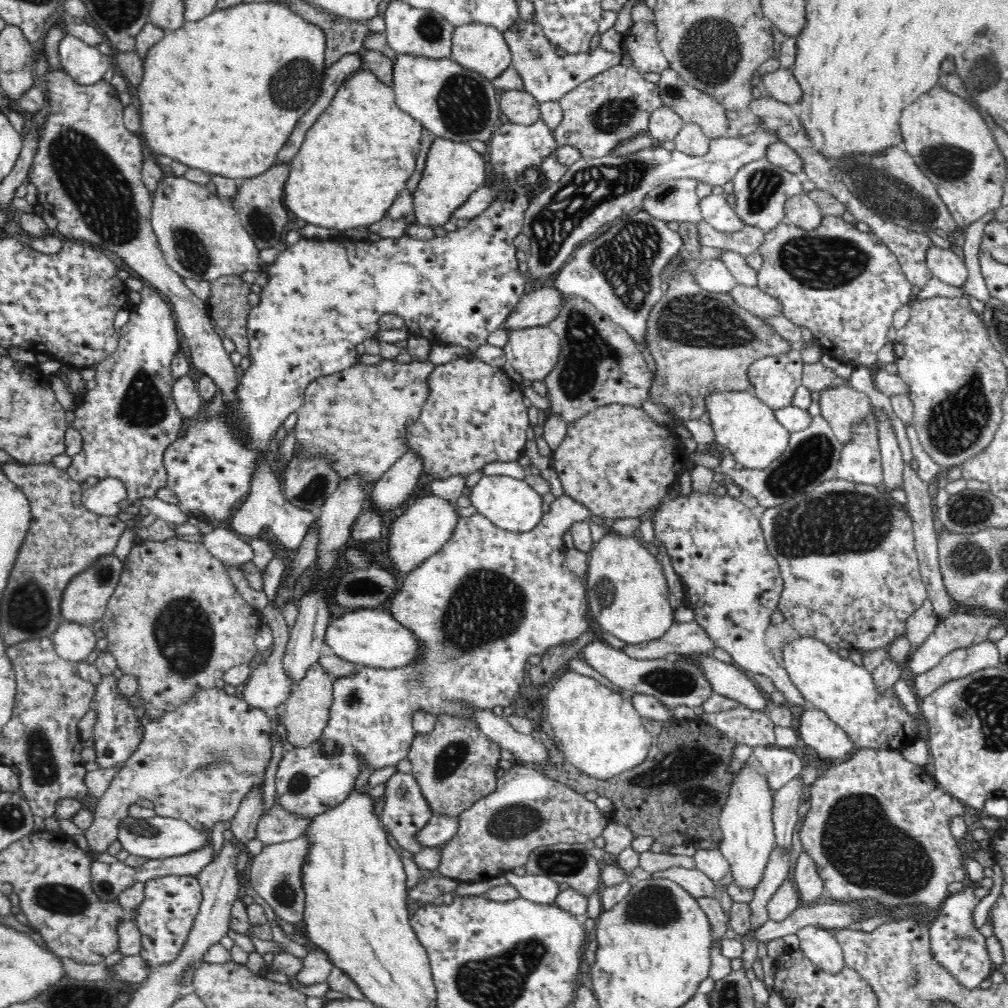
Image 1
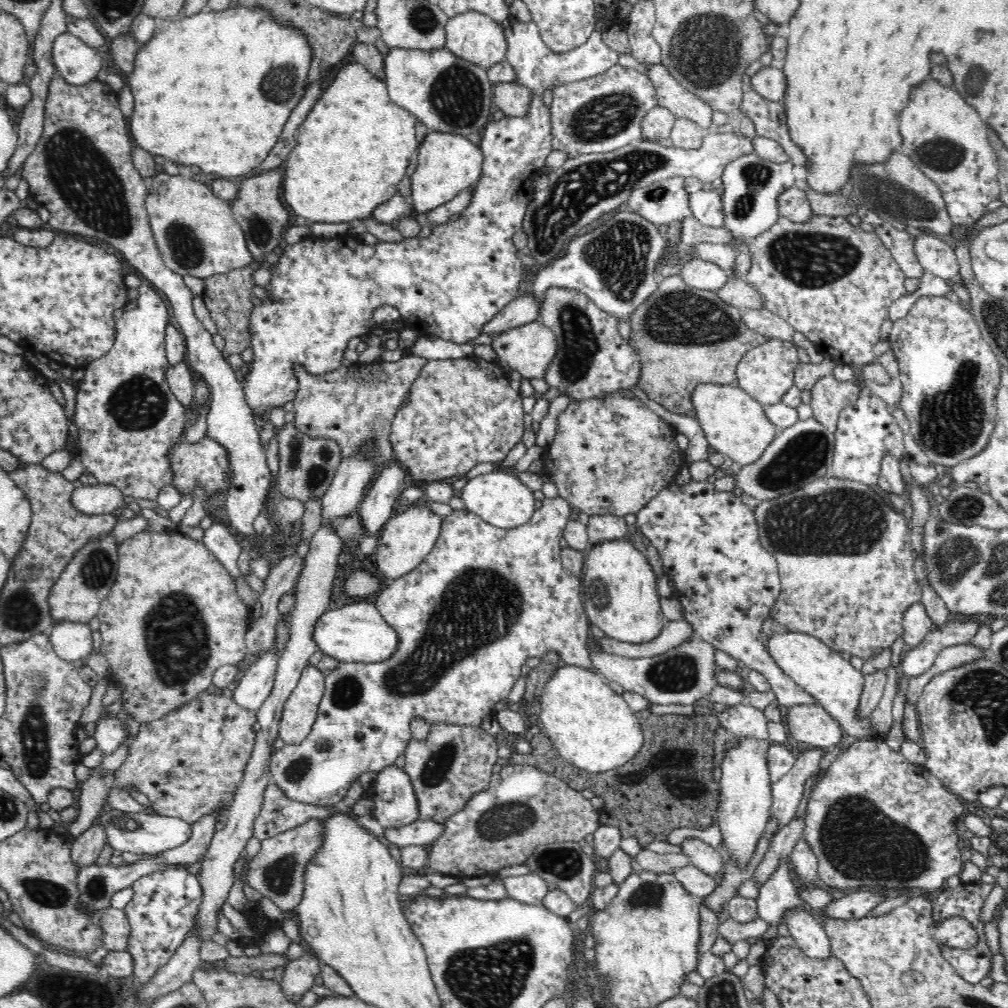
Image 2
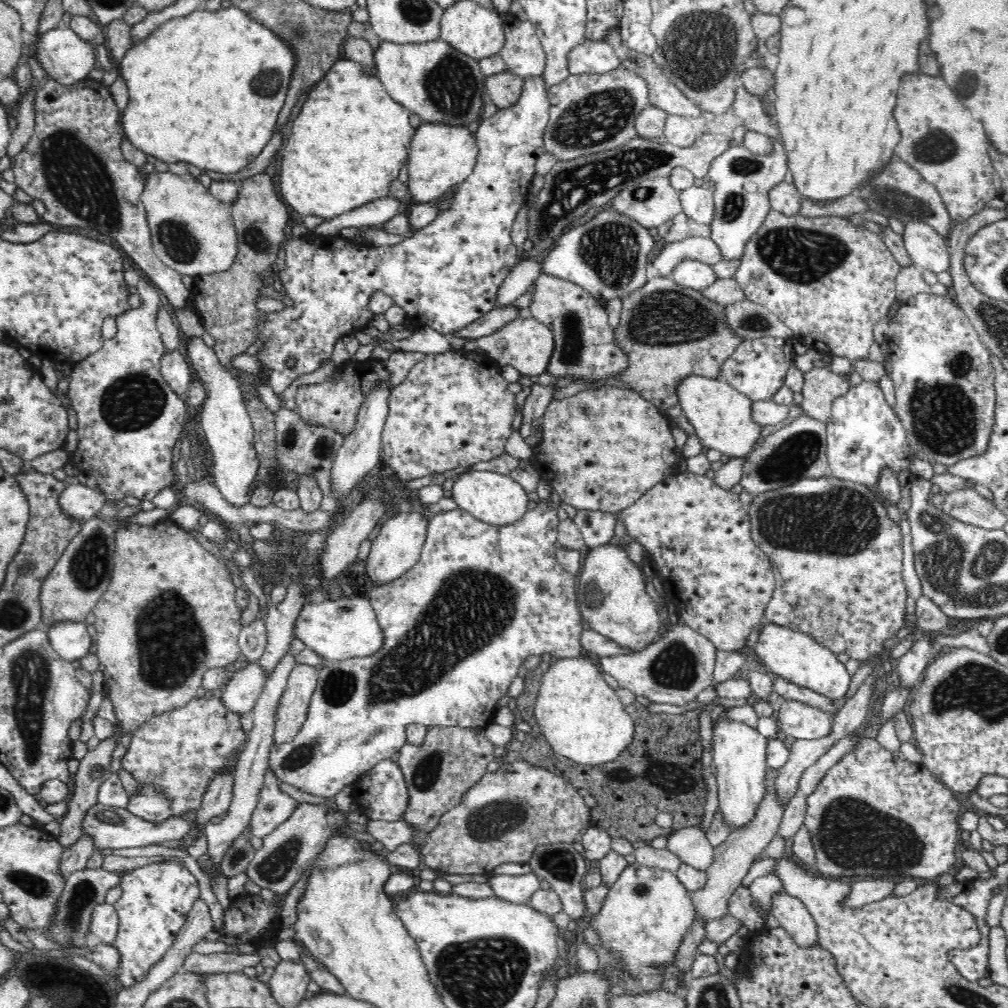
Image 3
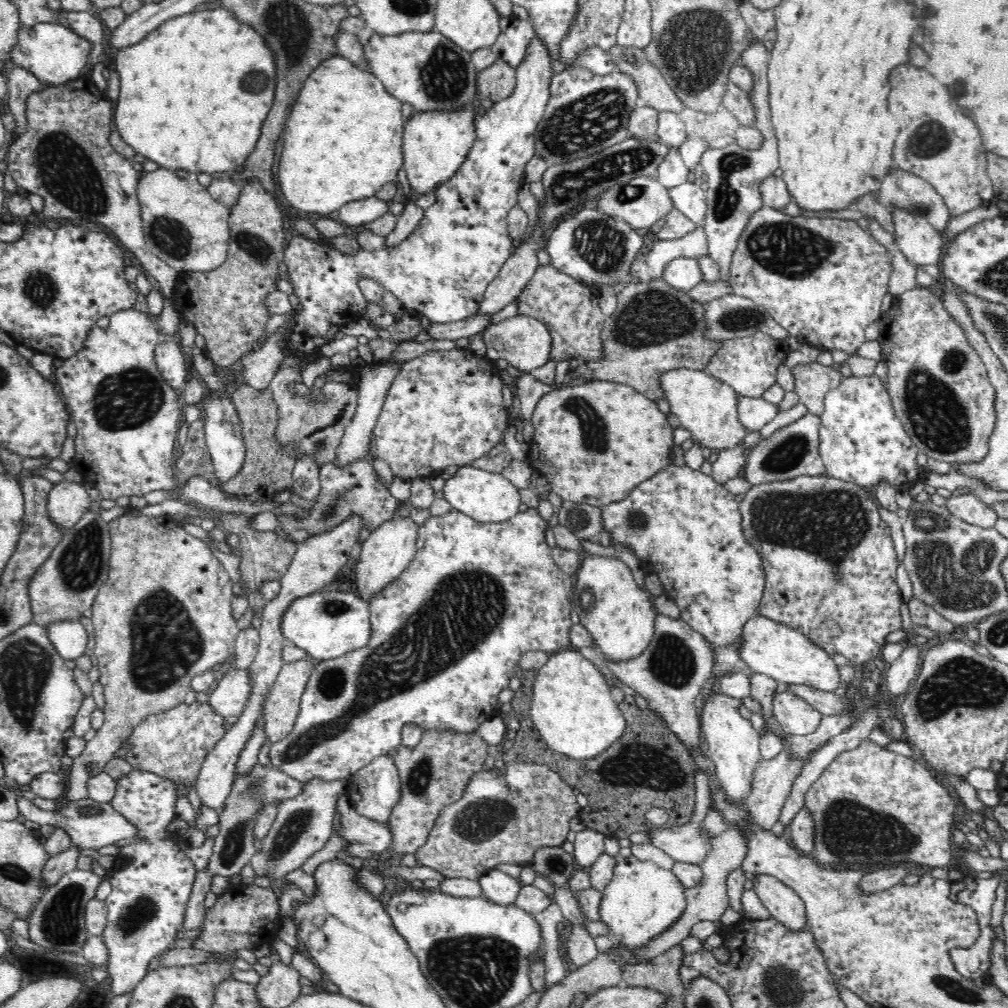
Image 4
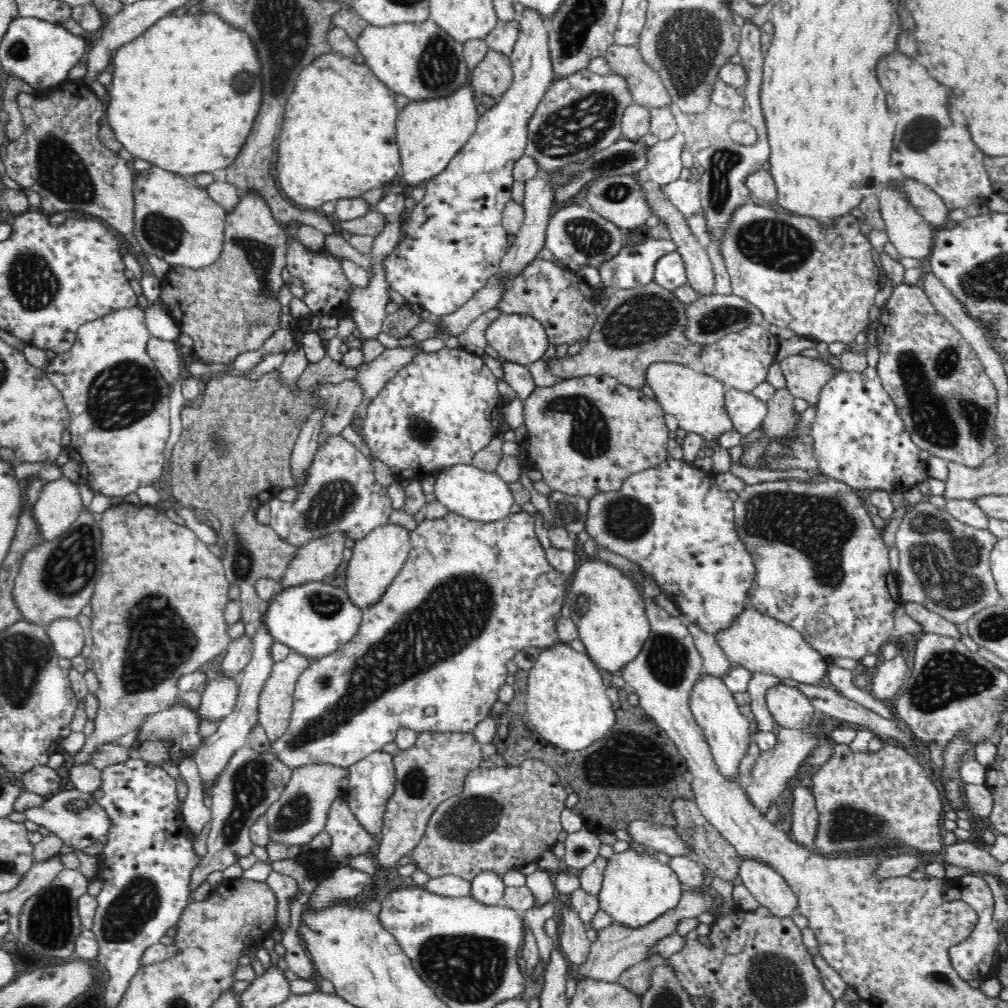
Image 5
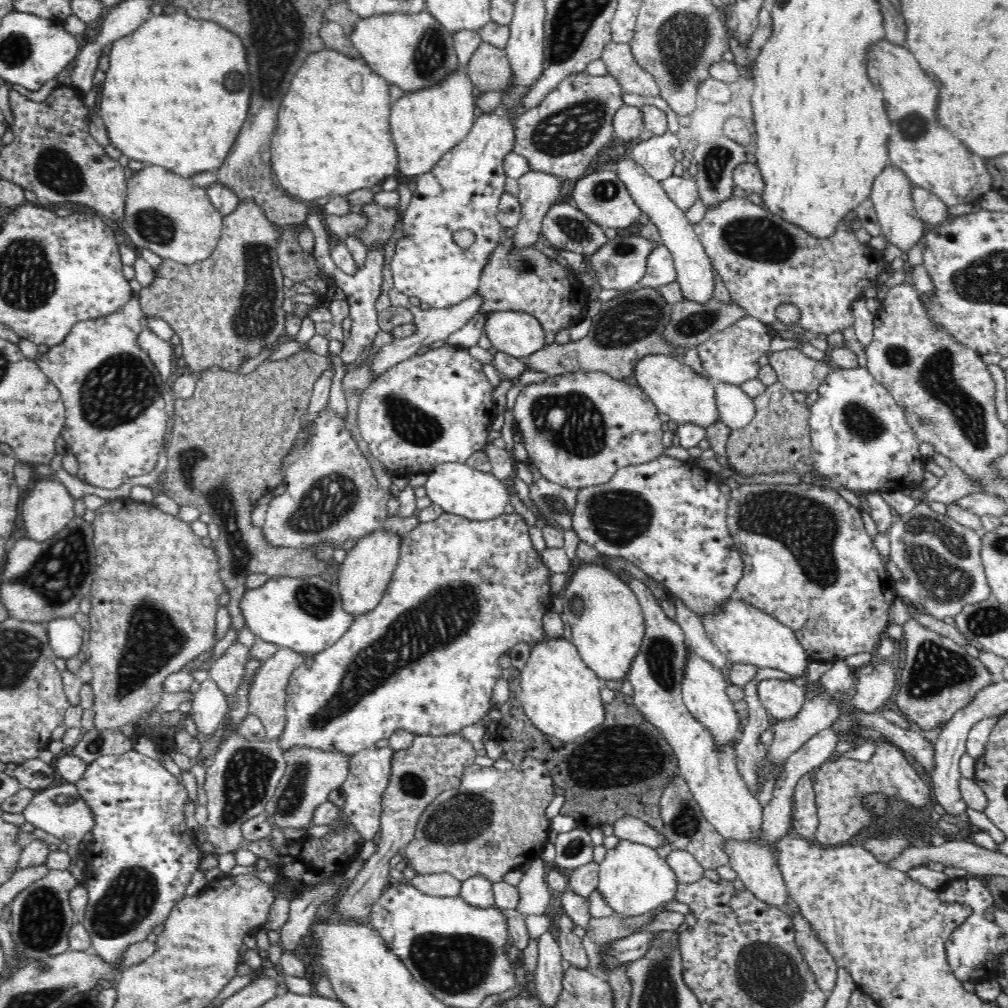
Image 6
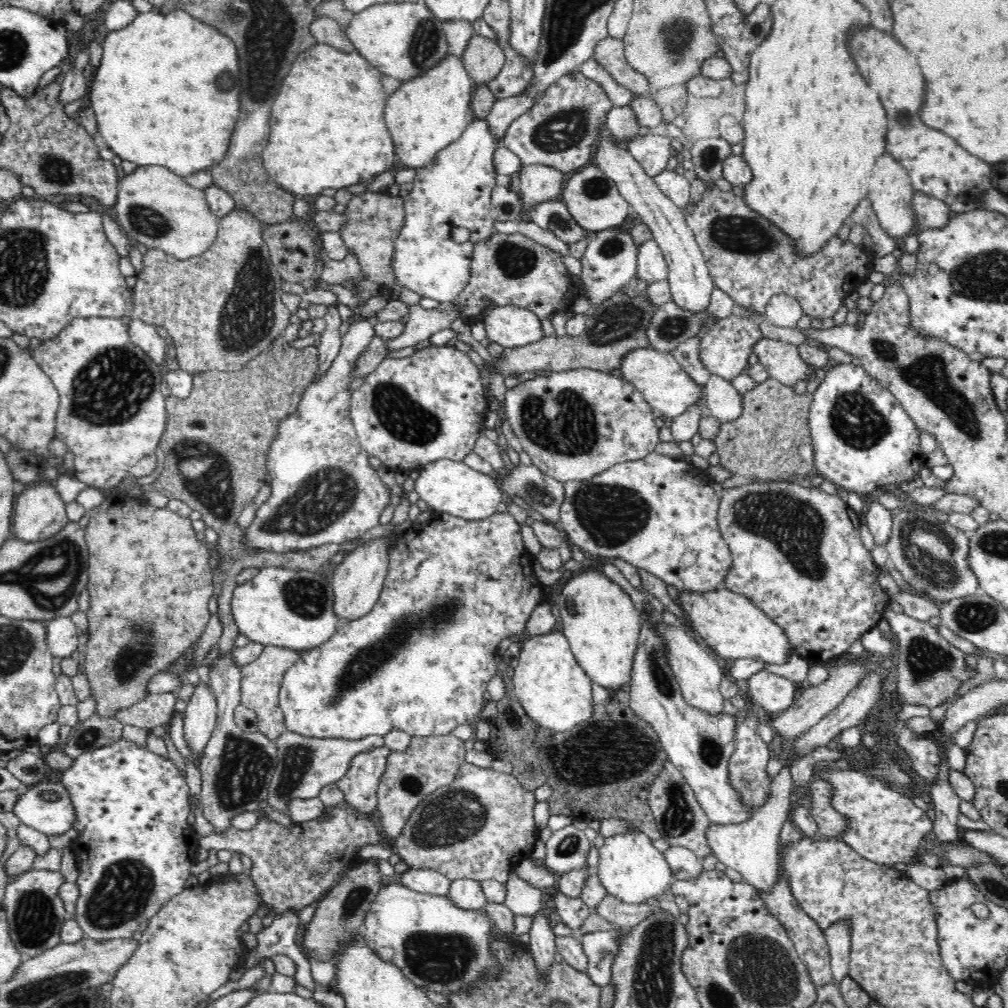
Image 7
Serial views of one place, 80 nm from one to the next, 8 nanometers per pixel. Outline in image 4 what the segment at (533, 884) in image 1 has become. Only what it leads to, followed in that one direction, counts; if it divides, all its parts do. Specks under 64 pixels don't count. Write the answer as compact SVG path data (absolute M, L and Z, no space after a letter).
M524 865L521 875L517 879L498 869L492 869L479 878L483 892L481 896L484 897L484 900L496 904L512 905L518 892L522 890L522 886L534 884L534 878L537 875L538 873L531 865Z

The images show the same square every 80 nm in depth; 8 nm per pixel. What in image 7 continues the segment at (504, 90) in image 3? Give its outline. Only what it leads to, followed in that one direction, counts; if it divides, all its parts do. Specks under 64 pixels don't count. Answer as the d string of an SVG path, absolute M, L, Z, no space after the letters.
M475 34L461 60L473 84L479 87L498 74L505 64L505 55L496 41Z

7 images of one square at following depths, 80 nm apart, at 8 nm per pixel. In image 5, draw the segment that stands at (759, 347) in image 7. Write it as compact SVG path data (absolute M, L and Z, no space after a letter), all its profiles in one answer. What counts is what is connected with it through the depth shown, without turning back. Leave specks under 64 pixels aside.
M801 353L788 355L777 364L784 371L788 390L796 398L806 400L810 406L816 406L820 390L838 372L833 361L824 361L822 358L813 359Z

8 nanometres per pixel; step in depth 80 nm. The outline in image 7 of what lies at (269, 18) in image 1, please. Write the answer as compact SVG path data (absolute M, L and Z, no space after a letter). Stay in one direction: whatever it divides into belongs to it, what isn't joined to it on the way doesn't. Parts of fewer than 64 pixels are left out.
M182 10L170 11L167 14L155 14L154 12L140 13L128 27L121 28L120 31L110 31L104 40L104 56L102 64L96 70L92 88L90 88L90 104L92 110L96 112L100 136L106 138L106 144L110 144L110 150L120 157L122 161L132 162L137 166L165 166L179 174L181 177L206 170L210 166L220 163L226 155L232 130L236 126L236 118L240 116L240 66L236 58L237 49L229 38L226 38L218 30L203 24L192 15L184 13Z

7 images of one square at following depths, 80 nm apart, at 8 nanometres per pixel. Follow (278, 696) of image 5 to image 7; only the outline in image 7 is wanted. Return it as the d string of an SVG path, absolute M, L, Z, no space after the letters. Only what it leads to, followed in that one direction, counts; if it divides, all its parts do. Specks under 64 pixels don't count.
M267 646L257 659L240 668L241 705L256 713L258 730L273 740L278 738L286 729L283 710L279 707L278 692L280 692L280 684L283 681L284 672L286 672L298 658L300 658L299 651L279 646Z

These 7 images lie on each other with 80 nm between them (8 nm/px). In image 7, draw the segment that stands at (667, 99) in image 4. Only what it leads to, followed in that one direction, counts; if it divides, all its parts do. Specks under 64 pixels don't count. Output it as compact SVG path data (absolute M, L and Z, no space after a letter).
M609 36L600 40L594 52L594 59L607 70L618 86L624 86L634 95L650 96L648 80L625 61L624 44L619 39Z

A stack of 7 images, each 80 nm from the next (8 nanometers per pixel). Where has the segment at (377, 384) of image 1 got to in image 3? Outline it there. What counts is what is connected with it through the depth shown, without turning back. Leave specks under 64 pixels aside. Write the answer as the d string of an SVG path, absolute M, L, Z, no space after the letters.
M395 351L387 360L368 360L359 362L354 360L352 364L343 364L341 368L334 370L331 376L324 382L317 384L302 384L297 388L295 402L300 418L312 426L325 426L337 430L343 436L348 436L356 428L358 412L362 408L362 402L370 397L370 390L376 382L387 382L387 388L392 389L400 383L408 370L416 362L425 357L421 352Z

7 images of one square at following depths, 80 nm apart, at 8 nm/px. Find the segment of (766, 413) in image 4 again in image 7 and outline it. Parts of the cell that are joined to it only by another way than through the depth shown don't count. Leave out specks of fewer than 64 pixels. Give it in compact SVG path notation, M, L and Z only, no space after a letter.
M710 374L704 386L703 405L706 413L714 416L719 422L732 422L741 412L738 389L726 379Z

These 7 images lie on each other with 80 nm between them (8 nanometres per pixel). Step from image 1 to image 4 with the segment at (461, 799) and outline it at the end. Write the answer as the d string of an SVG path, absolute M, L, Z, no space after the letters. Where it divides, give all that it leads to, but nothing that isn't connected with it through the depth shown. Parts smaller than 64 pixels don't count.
M426 729L416 746L407 747L402 744L399 746L396 755L393 756L393 761L401 779L400 802L392 806L392 814L388 816L388 822L385 823L391 834L386 852L387 858L391 858L391 863L394 863L394 858L415 853L421 846L424 846L425 839L428 838L429 831L432 830L441 808L462 798L469 780L474 774L481 772L488 758L488 745L476 731L461 733L455 730Z

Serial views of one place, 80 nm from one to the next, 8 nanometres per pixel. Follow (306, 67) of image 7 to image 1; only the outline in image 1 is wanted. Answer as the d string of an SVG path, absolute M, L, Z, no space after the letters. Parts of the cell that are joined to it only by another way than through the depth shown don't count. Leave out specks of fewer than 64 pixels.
M364 67L336 92L292 158L283 203L296 218L320 228L350 230L380 222L416 172L422 123L396 104L393 88Z

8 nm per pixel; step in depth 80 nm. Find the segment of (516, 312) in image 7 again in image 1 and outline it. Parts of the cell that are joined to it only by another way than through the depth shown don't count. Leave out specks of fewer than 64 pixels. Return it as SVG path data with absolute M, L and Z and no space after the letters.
M530 326L511 331L509 341L502 349L508 362L510 362L510 366L524 379L544 381L544 378L556 366L558 356L560 356L560 339L549 326Z

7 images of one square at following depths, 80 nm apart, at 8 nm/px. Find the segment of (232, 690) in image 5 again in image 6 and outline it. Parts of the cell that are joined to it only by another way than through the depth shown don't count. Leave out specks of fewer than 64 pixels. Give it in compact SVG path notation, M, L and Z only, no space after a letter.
M210 678L201 682L199 690L192 696L189 711L199 734L210 736L228 713L228 699L222 689Z

